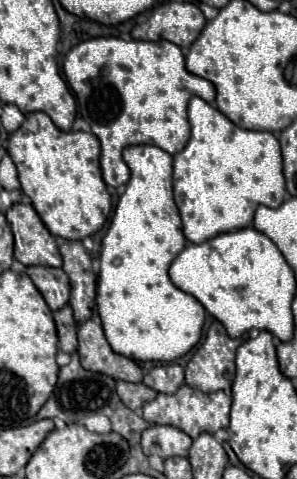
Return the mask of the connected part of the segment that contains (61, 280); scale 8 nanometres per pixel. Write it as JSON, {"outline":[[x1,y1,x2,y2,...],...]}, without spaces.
{"outline":[[28,266,26,274,32,278,40,294,44,296,46,304,52,310,60,310,68,304,70,298,70,282,62,268,50,268,50,266]]}

